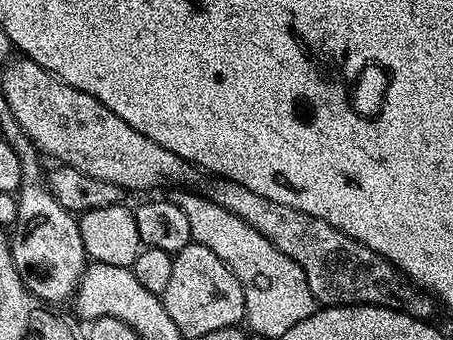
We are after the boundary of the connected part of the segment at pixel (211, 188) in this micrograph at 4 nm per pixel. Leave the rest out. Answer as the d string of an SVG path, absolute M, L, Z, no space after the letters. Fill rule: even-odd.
M207 177L204 196L212 204L220 204L228 212L240 216L244 224L256 228L284 256L288 256L304 272L308 288L312 288L315 303L322 306L387 306L404 312L413 318L433 319L436 302L421 286L414 285L403 276L384 256L372 252L352 236L344 236L332 224L300 212L300 208L288 208L288 204L276 204L252 188L244 188L231 178Z

